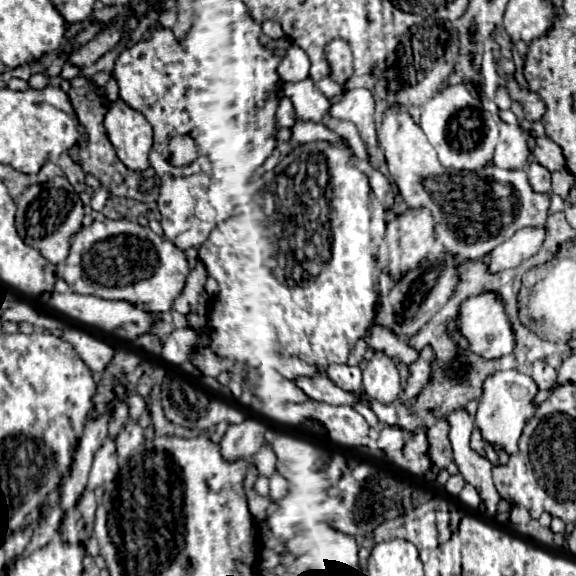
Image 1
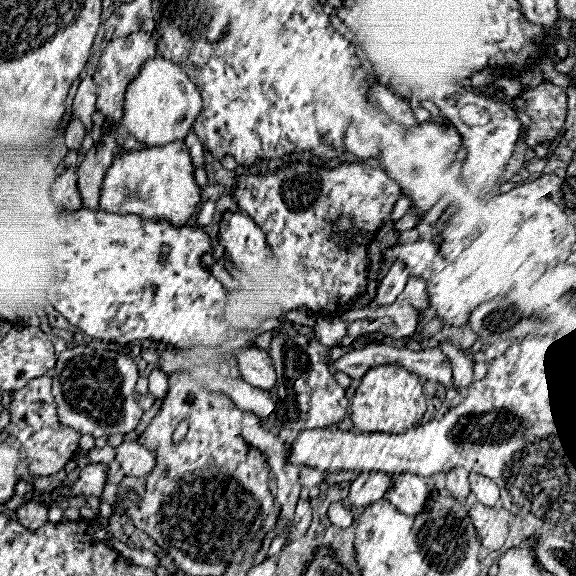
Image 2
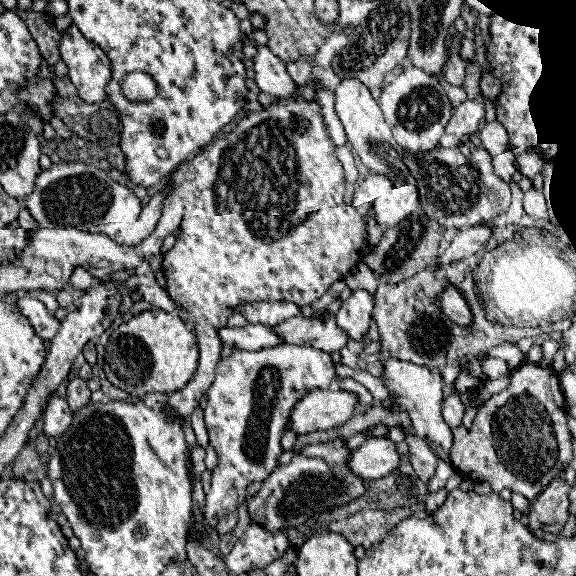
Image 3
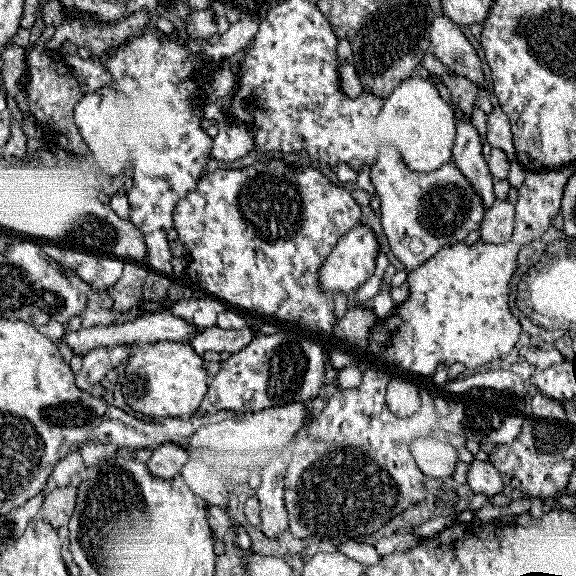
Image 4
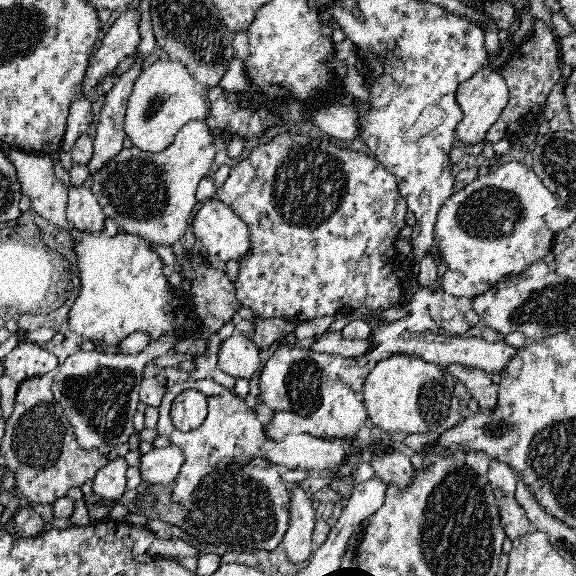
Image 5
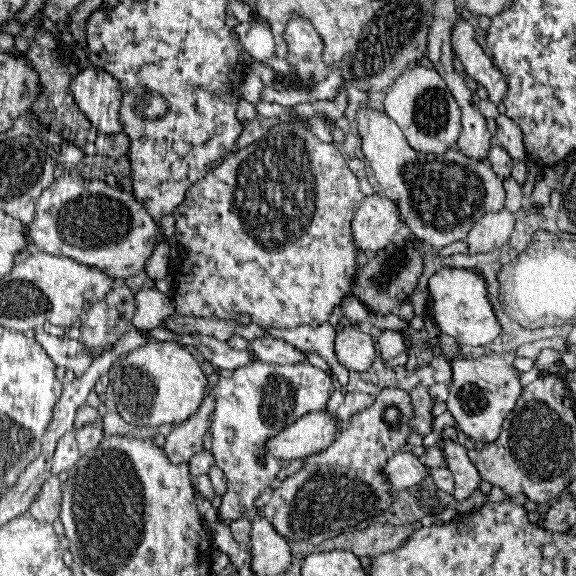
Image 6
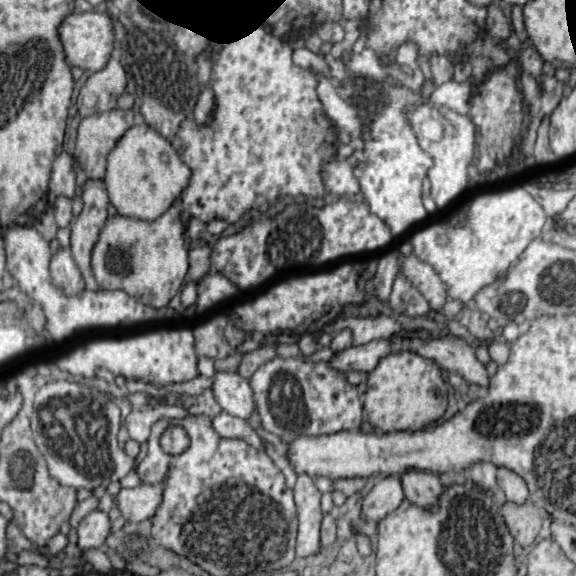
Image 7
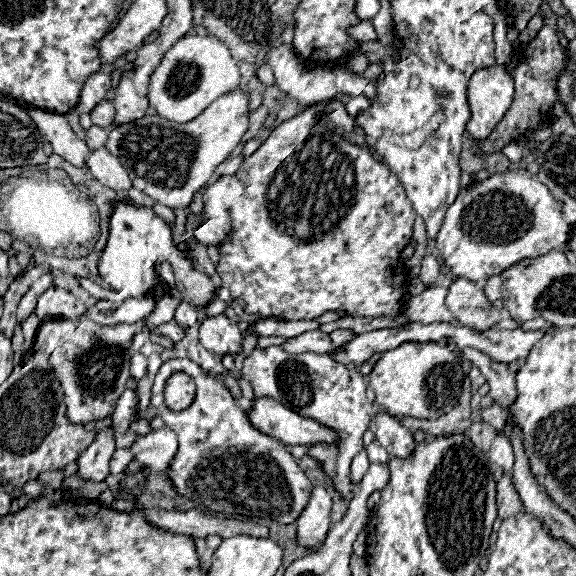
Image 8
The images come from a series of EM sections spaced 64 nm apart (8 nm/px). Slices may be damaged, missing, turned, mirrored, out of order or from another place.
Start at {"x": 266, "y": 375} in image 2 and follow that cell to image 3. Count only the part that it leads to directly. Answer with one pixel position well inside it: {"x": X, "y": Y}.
{"x": 355, "y": 316}

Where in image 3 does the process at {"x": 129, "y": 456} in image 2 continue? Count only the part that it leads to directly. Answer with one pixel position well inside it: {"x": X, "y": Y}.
{"x": 377, "y": 458}

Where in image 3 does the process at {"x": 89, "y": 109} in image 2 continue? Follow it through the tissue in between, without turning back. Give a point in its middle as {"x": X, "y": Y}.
{"x": 494, "y": 138}

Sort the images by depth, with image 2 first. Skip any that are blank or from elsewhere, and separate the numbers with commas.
2, 7, 4, 5, 8, 6, 1, 3

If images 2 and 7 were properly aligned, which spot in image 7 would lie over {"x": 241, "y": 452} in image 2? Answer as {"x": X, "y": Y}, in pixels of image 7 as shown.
{"x": 255, "y": 461}

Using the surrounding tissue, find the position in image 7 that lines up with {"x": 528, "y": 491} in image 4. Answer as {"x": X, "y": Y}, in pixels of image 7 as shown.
{"x": 56, "y": 538}

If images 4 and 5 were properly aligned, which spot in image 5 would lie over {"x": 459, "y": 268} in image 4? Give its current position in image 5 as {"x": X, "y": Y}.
{"x": 120, "y": 247}

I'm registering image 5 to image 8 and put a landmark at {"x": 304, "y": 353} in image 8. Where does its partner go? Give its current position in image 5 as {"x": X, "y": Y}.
{"x": 315, "y": 355}

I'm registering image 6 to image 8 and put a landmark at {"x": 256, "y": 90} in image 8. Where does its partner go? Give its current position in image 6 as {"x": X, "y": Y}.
{"x": 363, "y": 120}

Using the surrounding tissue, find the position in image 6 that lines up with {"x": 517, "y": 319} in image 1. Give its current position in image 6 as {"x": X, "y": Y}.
{"x": 490, "y": 308}

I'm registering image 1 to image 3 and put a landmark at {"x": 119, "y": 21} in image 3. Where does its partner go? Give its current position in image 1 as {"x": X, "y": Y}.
{"x": 161, "y": 88}

